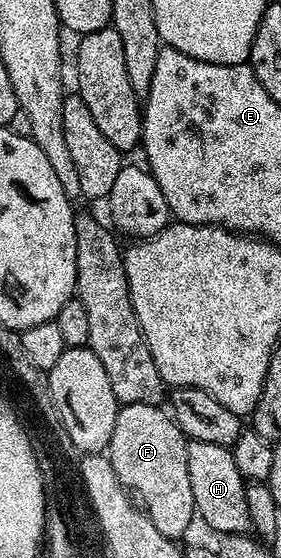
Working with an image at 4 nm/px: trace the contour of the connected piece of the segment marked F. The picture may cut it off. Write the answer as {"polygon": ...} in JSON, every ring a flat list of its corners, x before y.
{"polygon":[[121,404,118,415,114,419,114,435,110,435,110,443,106,450,108,461,114,467,121,485,128,490,129,494,134,495,135,500,154,523,154,527,158,527,162,535,173,539,180,539,196,517,194,491,190,491,188,442,189,438,185,437,183,431,176,425,171,412,165,411,159,404]]}

